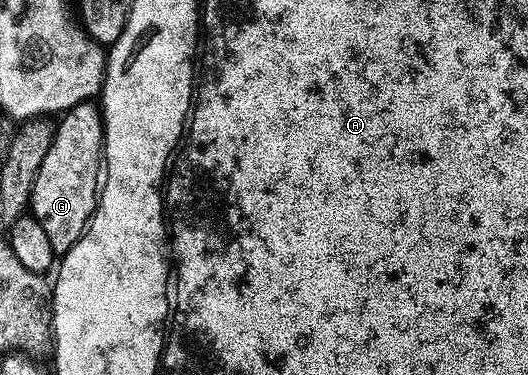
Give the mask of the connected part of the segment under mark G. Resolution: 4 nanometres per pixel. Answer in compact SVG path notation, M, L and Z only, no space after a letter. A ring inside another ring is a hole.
M84 100L57 118L54 127L52 147L48 147L48 155L44 155L44 163L40 163L40 171L36 175L36 183L30 192L29 212L44 227L48 235L48 243L52 243L55 254L67 253L82 238L98 205L100 192L100 170L104 165L104 126L102 115L97 104Z

